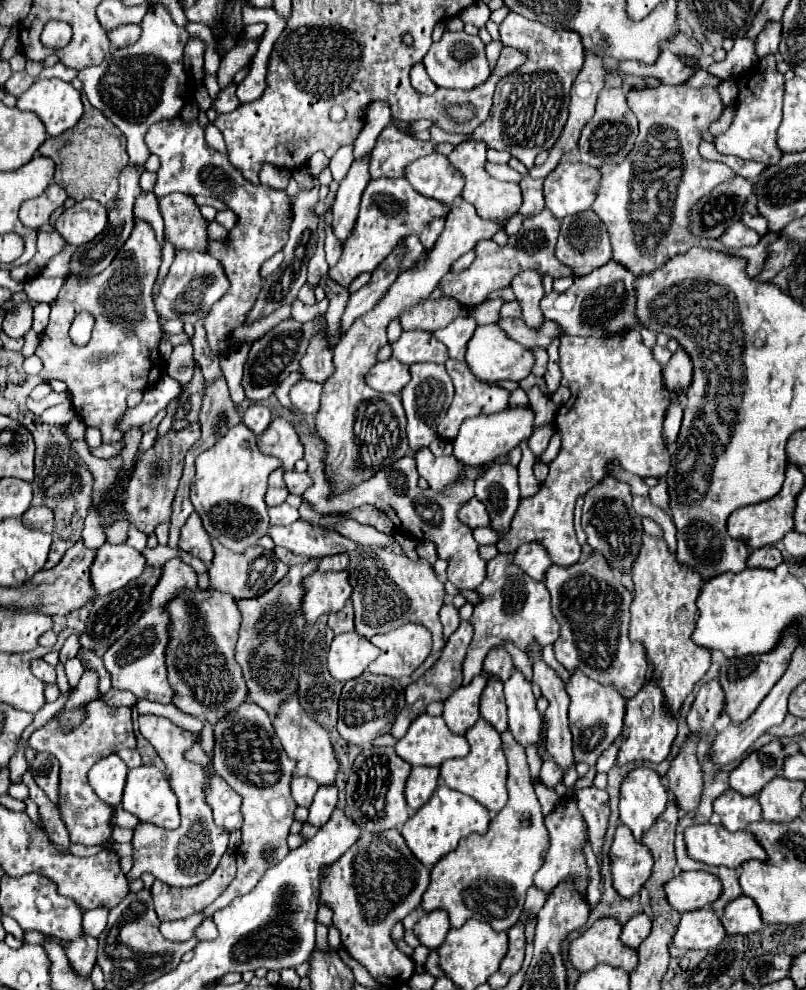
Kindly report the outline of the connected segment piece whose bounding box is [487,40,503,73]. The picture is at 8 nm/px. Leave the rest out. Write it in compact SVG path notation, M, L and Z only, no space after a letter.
M493 40L493 42L487 44L487 60L489 60L491 73L493 72L493 64L495 64L497 58L499 58L501 48L503 48L503 44L501 44L499 40Z

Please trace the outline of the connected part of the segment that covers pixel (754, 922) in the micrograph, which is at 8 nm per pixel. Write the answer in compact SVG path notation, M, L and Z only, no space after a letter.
M739 896L737 900L729 902L721 922L723 922L727 934L745 936L745 934L759 932L763 928L763 920L759 916L759 908L747 896Z

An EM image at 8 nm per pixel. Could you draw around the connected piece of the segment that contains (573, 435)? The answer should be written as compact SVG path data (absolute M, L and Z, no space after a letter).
M627 330L627 332L621 332L621 334L615 334L615 336L605 336L605 338L583 338L583 336L563 336L561 338L561 344L559 344L559 368L561 368L561 386L569 386L573 396L567 404L563 404L557 412L557 418L555 418L555 426L557 426L557 432L561 434L563 438L563 444L561 444L561 450L557 454L557 458L549 464L549 476L547 480L541 484L541 490L535 494L535 496L529 496L529 498L523 498L519 508L517 508L517 514L511 522L511 528L509 532L499 540L497 544L497 550L499 552L515 552L521 544L525 542L539 542L541 546L545 546L547 554L551 556L551 562L553 564L559 564L563 568L571 566L571 564L577 564L579 558L581 558L581 546L577 544L577 538L575 538L575 530L573 530L573 508L575 508L575 502L579 496L585 496L587 490L595 484L599 484L605 476L611 474L611 468L613 468L613 462L619 464L619 468L631 472L631 474L637 474L641 478L647 478L647 476L665 476L667 470L669 470L669 452L667 452L667 442L665 442L665 436L663 436L663 422L665 422L665 414L667 414L667 408L669 408L669 398L671 398L671 390L663 384L663 368L661 364L653 358L653 352L643 344L641 340L641 334L639 330Z

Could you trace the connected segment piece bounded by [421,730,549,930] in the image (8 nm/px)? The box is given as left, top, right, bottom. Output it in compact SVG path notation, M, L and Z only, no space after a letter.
M503 732L503 752L507 758L509 766L509 776L507 776L507 790L509 790L509 800L505 808L491 820L489 830L485 834L471 834L469 838L463 838L457 846L457 850L449 852L443 856L431 870L431 884L427 892L423 894L423 910L433 912L433 910L445 910L449 914L451 926L459 928L467 918L475 918L479 922L491 924L495 930L509 930L523 912L525 904L525 894L533 886L533 876L541 868L543 858L549 848L549 836L547 828L543 824L543 814L537 802L537 796L533 792L533 784L529 778L529 766L525 760L525 748L515 744L511 732Z

